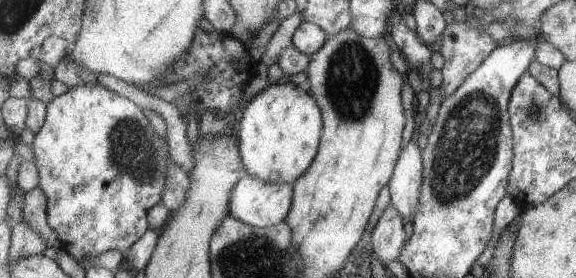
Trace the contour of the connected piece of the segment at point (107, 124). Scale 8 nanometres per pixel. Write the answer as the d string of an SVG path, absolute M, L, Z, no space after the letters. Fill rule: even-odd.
M101 84L97 85L81 85L78 87L70 87L69 90L58 97L47 100L48 113L45 124L38 130L32 142L32 149L37 159L37 166L40 172L39 188L47 195L48 203L48 221L51 228L57 232L59 238L62 240L63 249L76 262L85 258L85 256L95 256L101 254L105 250L118 250L122 254L127 254L132 246L141 240L142 236L149 231L149 222L147 222L147 214L153 206L161 204L163 200L163 190L165 190L165 180L167 180L167 170L169 170L169 163L171 156L169 155L169 146L167 141L153 128L153 124L149 122L149 118L145 116L143 109L128 97L121 96L115 91L105 88Z

